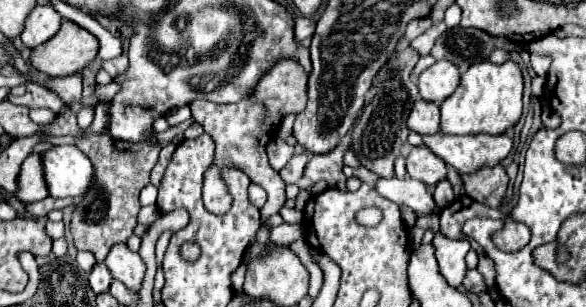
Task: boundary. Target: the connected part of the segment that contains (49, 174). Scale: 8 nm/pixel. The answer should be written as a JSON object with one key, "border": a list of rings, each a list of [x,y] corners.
{"border":[[[56,146],[44,152],[42,164],[54,198],[84,196],[94,182],[94,166],[76,146]]]}

